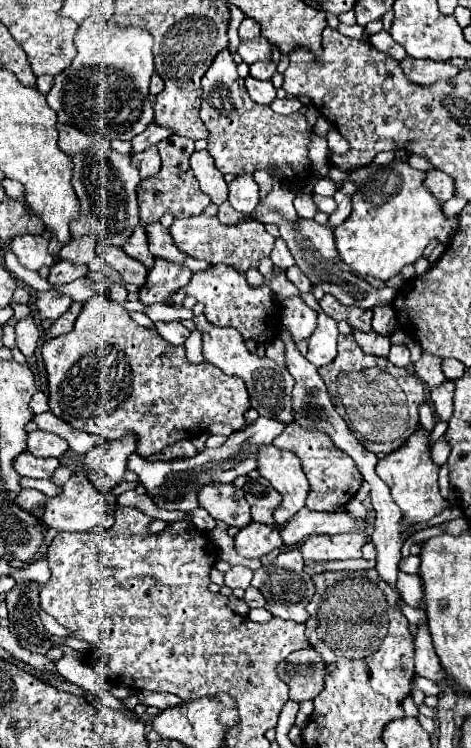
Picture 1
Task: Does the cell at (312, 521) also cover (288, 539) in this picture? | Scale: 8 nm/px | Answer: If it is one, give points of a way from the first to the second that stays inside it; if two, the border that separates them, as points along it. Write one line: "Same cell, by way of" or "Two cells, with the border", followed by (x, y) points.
Same cell, by way of (299, 533)

